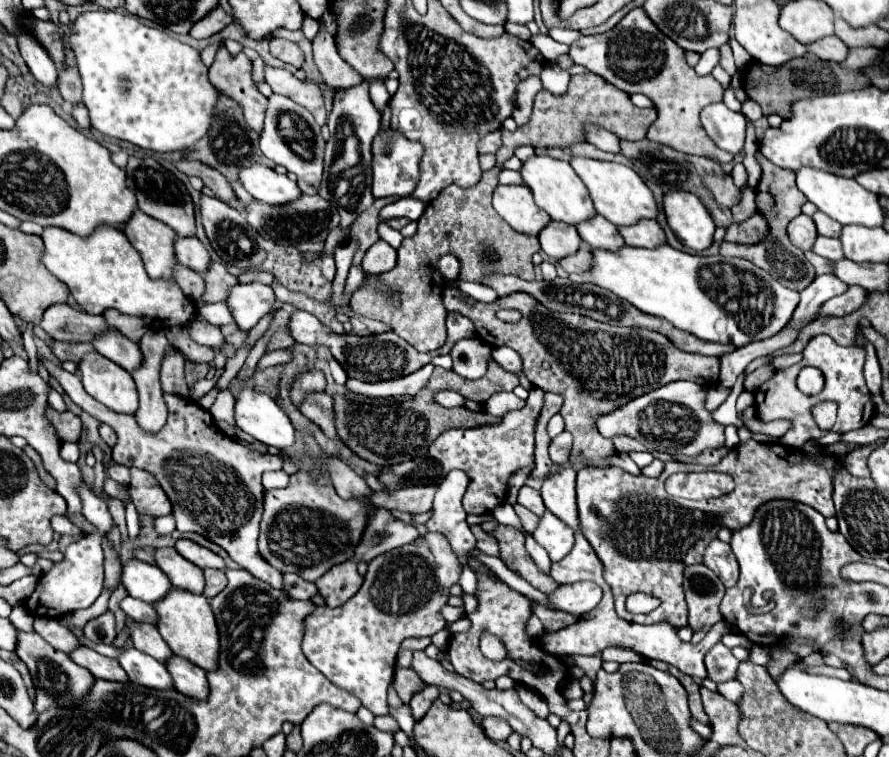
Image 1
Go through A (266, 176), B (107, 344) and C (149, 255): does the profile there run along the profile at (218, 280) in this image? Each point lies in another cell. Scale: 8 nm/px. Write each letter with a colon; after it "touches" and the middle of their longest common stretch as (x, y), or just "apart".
A: apart
B: apart
C: apart

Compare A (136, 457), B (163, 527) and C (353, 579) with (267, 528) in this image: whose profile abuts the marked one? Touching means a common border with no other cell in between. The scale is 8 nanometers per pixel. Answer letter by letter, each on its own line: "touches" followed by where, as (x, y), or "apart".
A: touches (258, 536)
B: apart
C: touches (330, 568)

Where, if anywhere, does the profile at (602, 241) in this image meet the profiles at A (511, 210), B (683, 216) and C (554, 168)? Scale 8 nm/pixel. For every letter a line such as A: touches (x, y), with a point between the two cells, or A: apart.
A: apart
B: apart
C: touches (586, 220)

